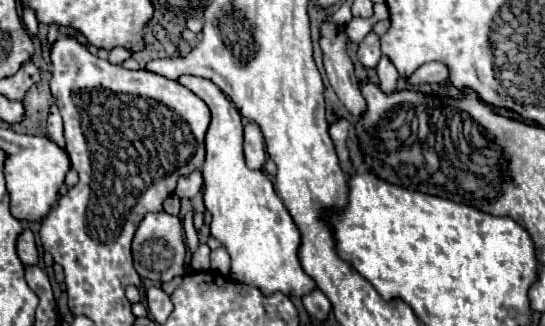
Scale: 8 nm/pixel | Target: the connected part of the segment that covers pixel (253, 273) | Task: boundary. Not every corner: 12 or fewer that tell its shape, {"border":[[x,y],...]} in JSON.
{"border":[[180,75],[212,111],[202,167],[212,237],[230,277],[302,297],[316,289],[272,181],[244,163],[238,109]]}

